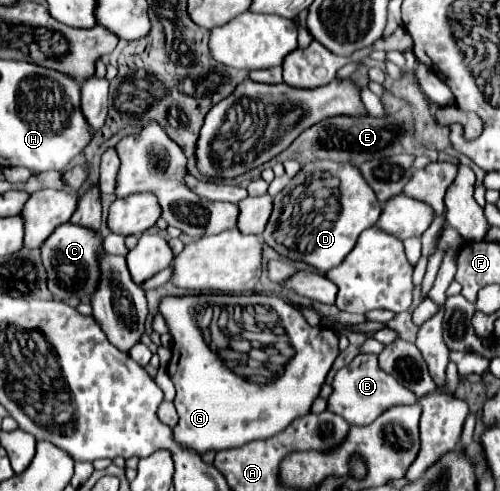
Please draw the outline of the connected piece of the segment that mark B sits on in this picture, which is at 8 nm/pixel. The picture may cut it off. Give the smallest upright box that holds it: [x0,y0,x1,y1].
[327,353,417,425]

